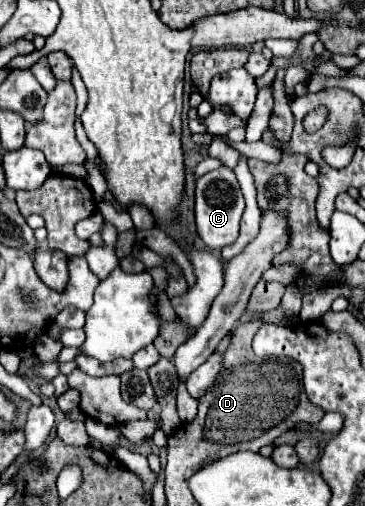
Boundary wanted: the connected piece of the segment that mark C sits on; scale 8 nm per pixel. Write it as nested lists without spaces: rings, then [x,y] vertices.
[[[221,166],[217,170],[207,172],[197,180],[197,190],[195,190],[195,220],[197,220],[197,232],[201,240],[213,248],[221,250],[223,246],[229,246],[237,240],[239,236],[239,222],[241,214],[245,208],[245,200],[239,188],[239,182],[235,178],[235,172],[229,170],[227,166]]]

